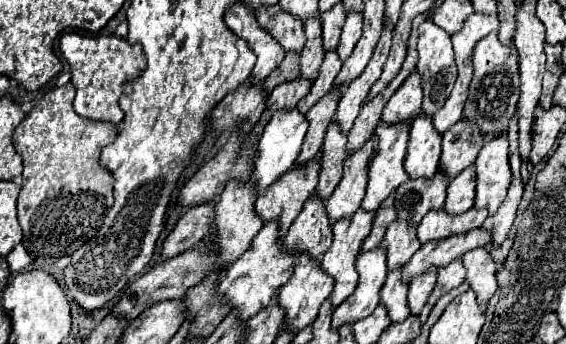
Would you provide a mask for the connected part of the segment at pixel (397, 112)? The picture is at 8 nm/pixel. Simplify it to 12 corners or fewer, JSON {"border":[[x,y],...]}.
{"border":[[413,71],[387,101],[381,119],[399,123],[421,113],[421,83]]}

